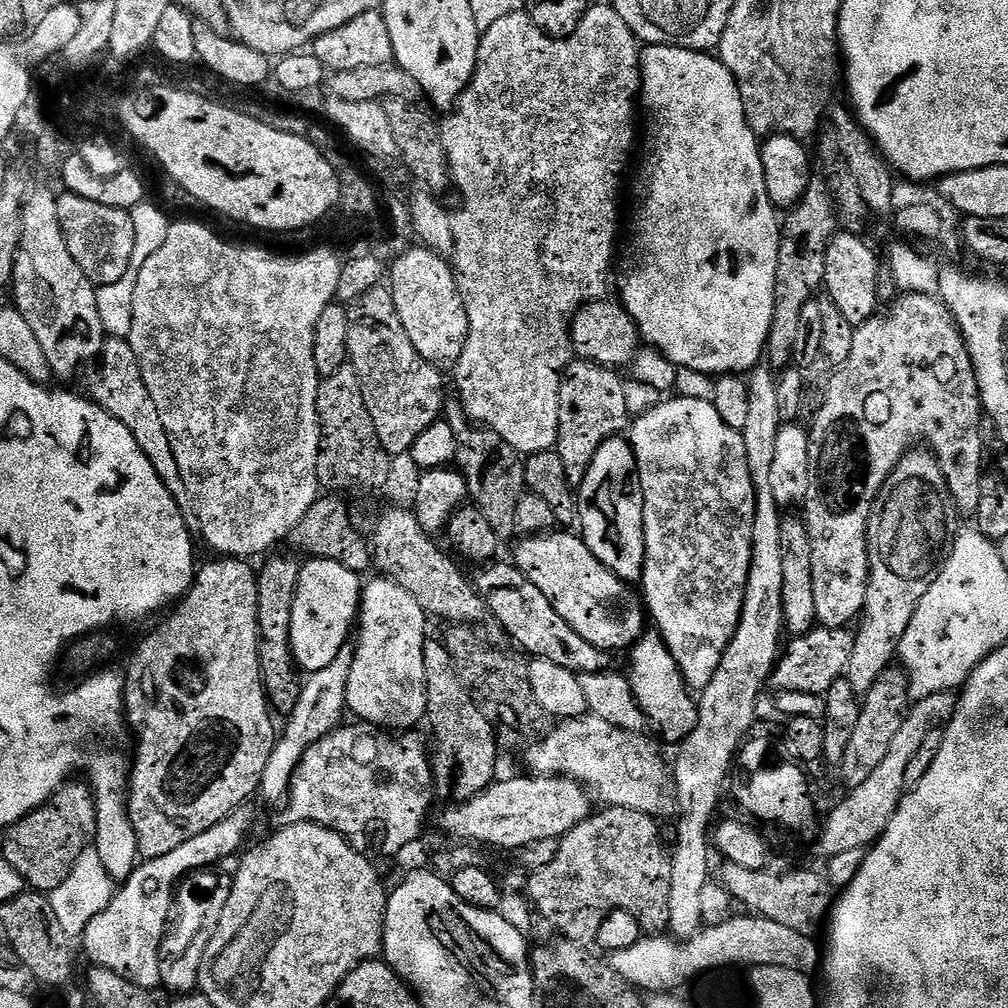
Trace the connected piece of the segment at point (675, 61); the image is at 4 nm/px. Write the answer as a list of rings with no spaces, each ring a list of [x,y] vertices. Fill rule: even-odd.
[[[650,44],[640,54],[639,103],[643,111],[644,108],[648,111],[652,121],[648,124],[648,157],[640,164],[640,181],[636,184],[636,221],[632,224],[632,240],[636,243],[636,249],[632,252],[632,269],[624,280],[622,303],[636,321],[641,337],[670,363],[675,364],[677,369],[689,368],[707,374],[751,373],[765,359],[776,322],[776,275],[782,220],[778,209],[770,202],[770,194],[766,192],[766,178],[760,157],[761,141],[748,124],[736,79],[721,60],[708,52],[695,52],[673,44]]]

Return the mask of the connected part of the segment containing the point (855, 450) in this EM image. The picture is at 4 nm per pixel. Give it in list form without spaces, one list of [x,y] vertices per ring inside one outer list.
[[[908,292],[904,294],[904,297],[893,306],[889,312],[885,310],[877,311],[876,315],[871,316],[864,324],[859,325],[856,328],[856,334],[854,336],[854,346],[850,350],[850,358],[846,358],[846,362],[843,366],[835,369],[836,373],[828,380],[828,389],[824,392],[824,405],[816,412],[816,417],[813,418],[812,424],[810,423],[810,431],[808,437],[810,438],[810,470],[812,471],[812,481],[810,482],[810,490],[808,491],[808,498],[802,505],[802,515],[808,522],[808,533],[810,534],[810,547],[811,556],[814,561],[814,604],[816,610],[816,619],[825,628],[846,628],[849,627],[863,613],[864,603],[866,602],[866,590],[868,589],[868,523],[870,522],[870,514],[872,513],[872,507],[874,502],[880,496],[882,486],[890,478],[890,474],[897,466],[900,465],[900,460],[906,455],[908,451],[916,444],[920,439],[925,438],[928,442],[927,447],[931,449],[937,460],[940,462],[940,468],[944,471],[944,476],[948,479],[948,485],[952,491],[952,496],[956,499],[957,509],[961,513],[968,512],[968,514],[974,514],[978,510],[978,498],[982,498],[982,482],[984,481],[986,469],[984,469],[984,436],[980,433],[980,423],[986,420],[986,413],[984,405],[980,403],[980,387],[978,386],[978,378],[976,377],[976,371],[974,370],[974,362],[970,358],[968,353],[968,343],[964,340],[964,335],[960,332],[960,326],[956,323],[956,319],[953,318],[952,312],[947,306],[944,305],[943,300],[937,298],[935,295],[926,292]]]

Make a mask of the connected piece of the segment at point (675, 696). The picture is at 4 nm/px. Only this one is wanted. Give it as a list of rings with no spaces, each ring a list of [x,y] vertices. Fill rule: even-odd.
[[[645,634],[636,641],[631,649],[633,694],[640,704],[640,709],[649,721],[656,723],[656,728],[668,740],[685,740],[698,722],[698,704],[693,693],[684,681],[680,667],[674,662],[670,650],[659,634]],[[692,695],[692,696],[691,696]]]

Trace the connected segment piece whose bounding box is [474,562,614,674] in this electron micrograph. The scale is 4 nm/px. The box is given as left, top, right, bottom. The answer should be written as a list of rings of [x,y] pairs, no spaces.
[[[492,562],[481,567],[484,569],[474,576],[474,583],[486,602],[491,619],[496,619],[525,648],[523,651],[529,657],[555,662],[577,674],[607,672],[613,667],[613,653],[586,642],[586,638],[582,638],[582,634],[578,634],[578,630],[574,630],[558,610],[554,610],[550,598],[546,598],[546,594],[542,594],[542,590],[538,590],[538,586],[534,586],[534,582],[530,582],[515,563],[500,563]]]

